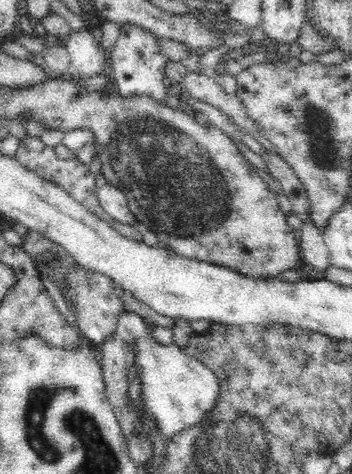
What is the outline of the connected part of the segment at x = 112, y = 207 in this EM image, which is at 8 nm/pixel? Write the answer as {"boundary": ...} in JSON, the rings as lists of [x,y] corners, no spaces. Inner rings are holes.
{"boundary":[[[102,172],[95,176],[95,183],[97,184],[99,203],[110,218],[130,226],[139,225],[136,217],[132,215],[128,208],[128,196],[123,190],[110,184]]]}

